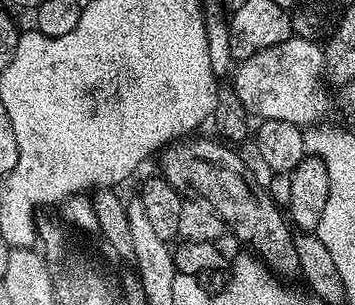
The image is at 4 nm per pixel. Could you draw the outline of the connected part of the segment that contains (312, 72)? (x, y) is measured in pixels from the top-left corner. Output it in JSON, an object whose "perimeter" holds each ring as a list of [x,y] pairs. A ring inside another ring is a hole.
{"perimeter":[[[292,35],[289,39],[275,46],[267,46],[267,50],[259,50],[259,54],[251,54],[251,58],[240,61],[231,76],[231,86],[239,94],[239,102],[248,110],[250,117],[261,120],[278,120],[308,126],[317,124],[329,112],[329,92],[325,75],[325,49],[316,39],[305,39]]]}

